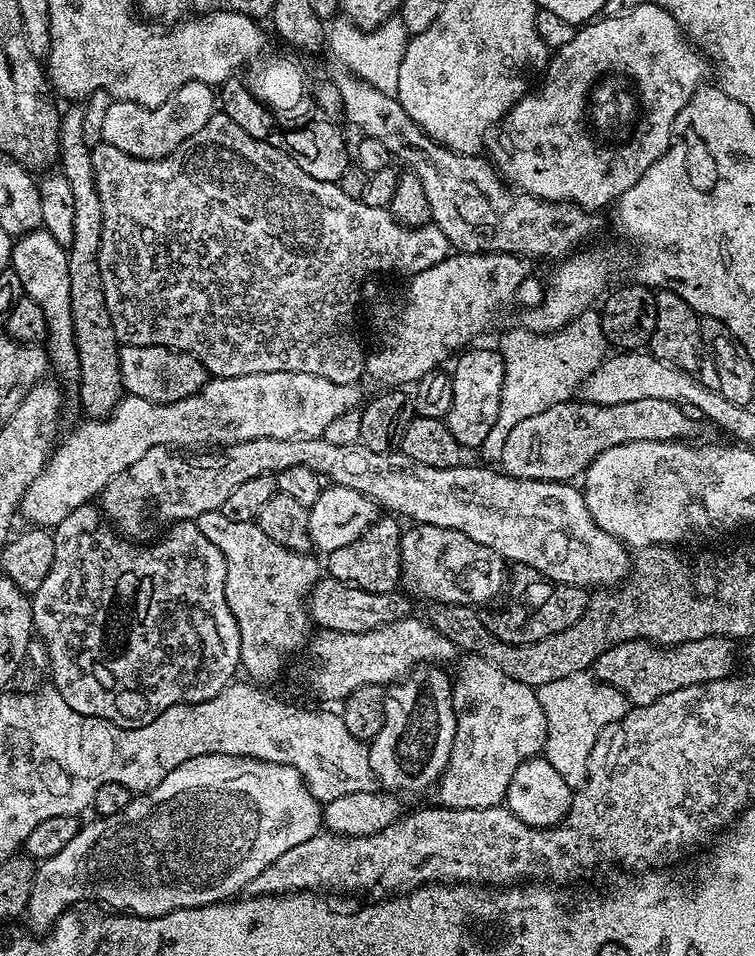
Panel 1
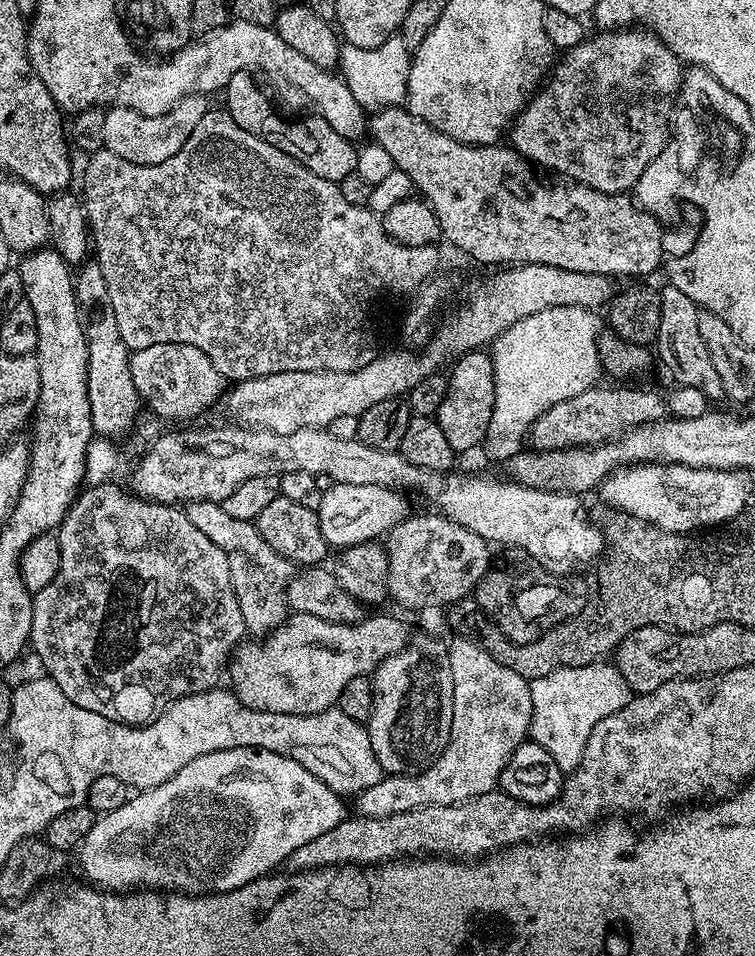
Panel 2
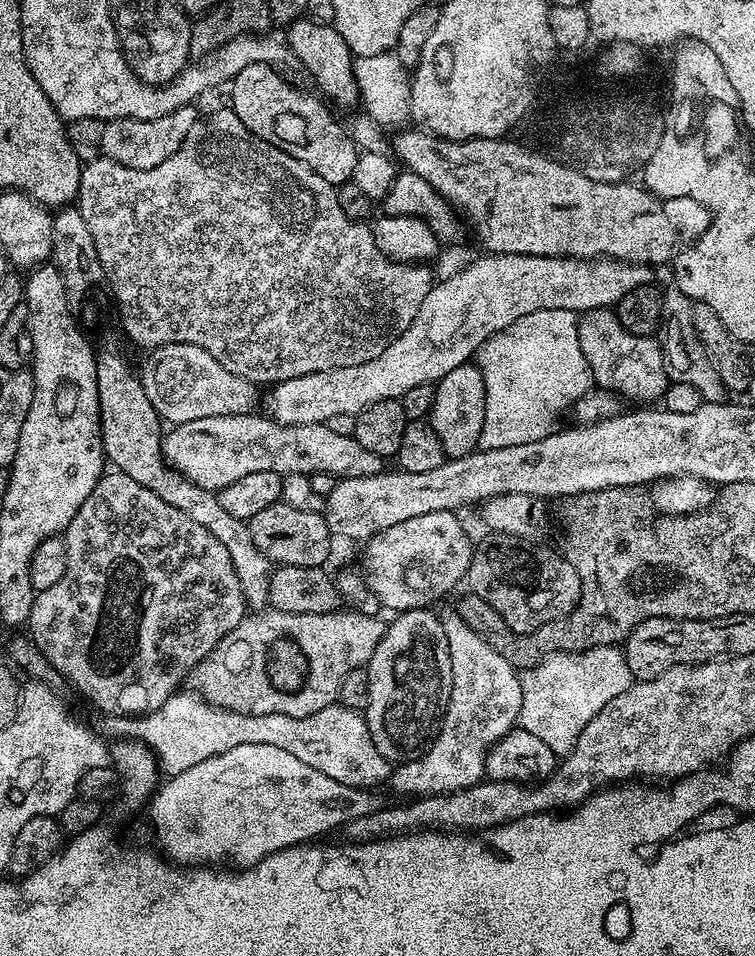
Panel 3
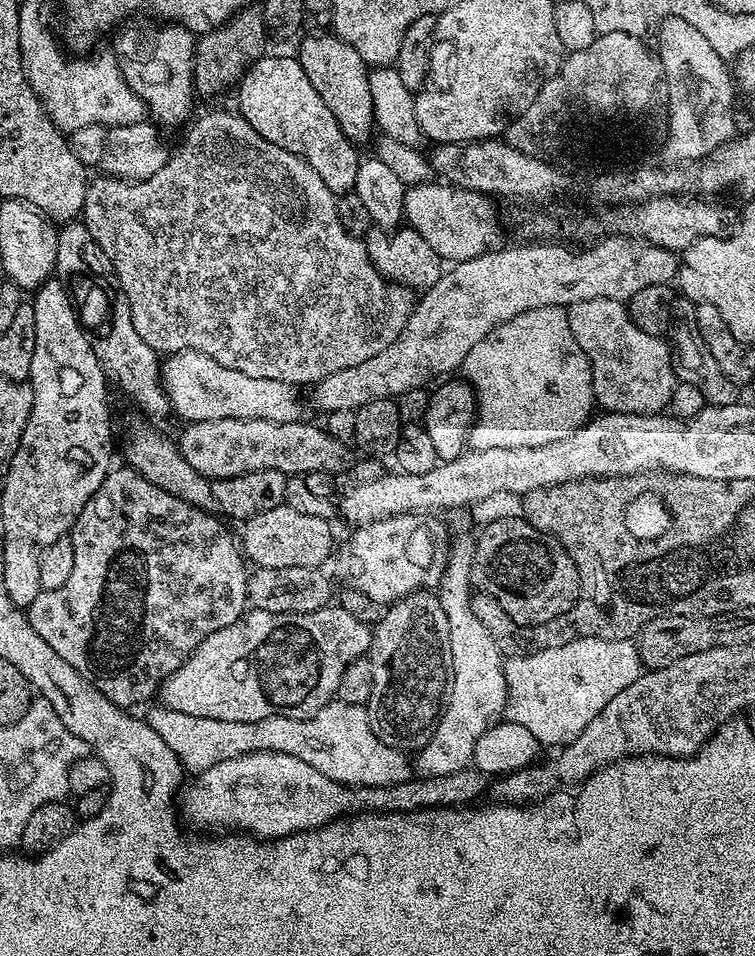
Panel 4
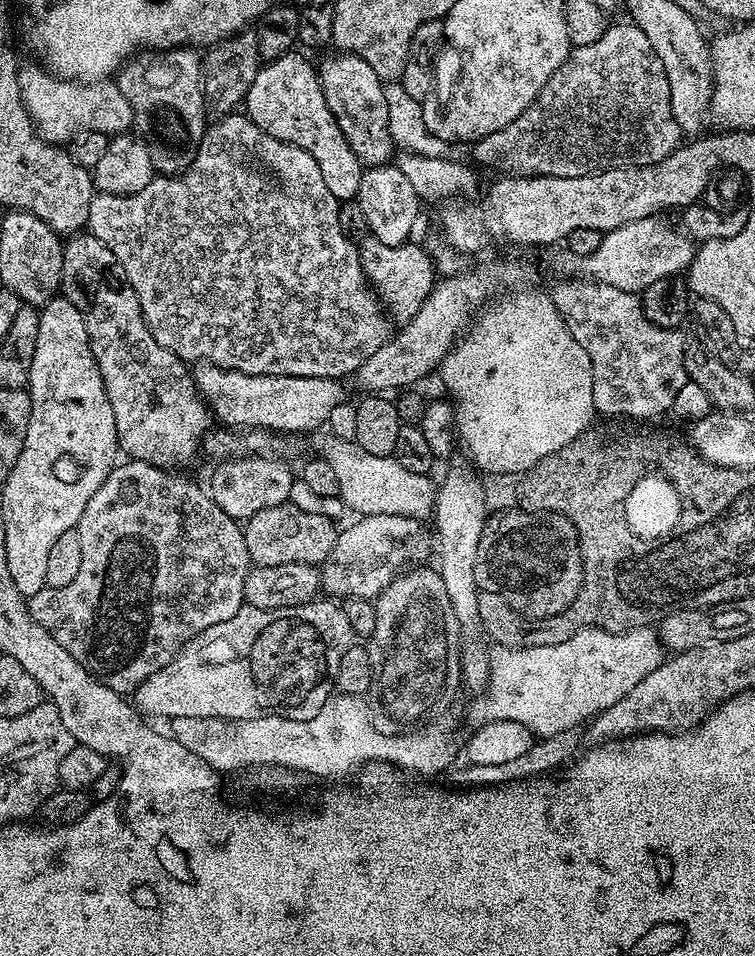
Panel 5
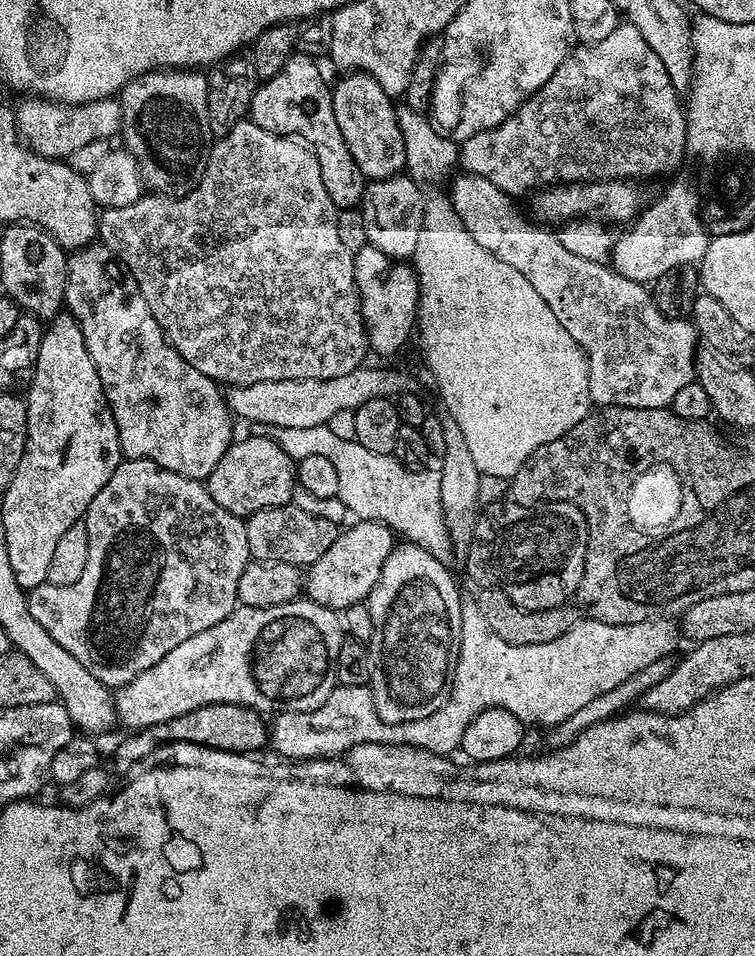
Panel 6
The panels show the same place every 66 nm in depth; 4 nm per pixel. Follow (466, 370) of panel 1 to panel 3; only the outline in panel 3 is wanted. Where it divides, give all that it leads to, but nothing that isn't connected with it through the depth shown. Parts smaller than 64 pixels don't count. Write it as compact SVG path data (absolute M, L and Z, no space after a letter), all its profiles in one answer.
M469 362L450 370L435 383L434 406L428 411L427 421L434 434L442 442L442 450L449 460L469 456L480 448L482 422L486 422L486 382L482 382L482 370Z

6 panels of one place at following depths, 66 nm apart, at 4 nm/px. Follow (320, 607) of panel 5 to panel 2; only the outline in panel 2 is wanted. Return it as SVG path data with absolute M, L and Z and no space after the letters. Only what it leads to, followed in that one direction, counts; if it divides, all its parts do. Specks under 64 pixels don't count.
M292 612L288 619L263 641L261 648L255 648L252 642L244 642L237 647L227 669L226 676L232 679L231 687L236 697L247 708L254 711L266 710L274 714L318 714L325 712L339 701L342 690L354 678L368 676L375 672L386 658L398 654L410 639L410 631L396 616L367 615L358 624L339 624L314 618L314 614Z

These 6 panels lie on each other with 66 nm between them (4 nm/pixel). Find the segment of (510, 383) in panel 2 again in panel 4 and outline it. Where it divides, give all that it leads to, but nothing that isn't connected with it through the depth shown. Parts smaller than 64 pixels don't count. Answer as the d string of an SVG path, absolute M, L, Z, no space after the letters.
M555 304L531 308L513 320L499 324L486 339L474 346L474 350L470 350L470 354L466 354L462 376L476 398L476 418L468 443L477 452L495 448L533 448L562 442L562 438L587 424L594 412L592 367L570 330L567 311Z

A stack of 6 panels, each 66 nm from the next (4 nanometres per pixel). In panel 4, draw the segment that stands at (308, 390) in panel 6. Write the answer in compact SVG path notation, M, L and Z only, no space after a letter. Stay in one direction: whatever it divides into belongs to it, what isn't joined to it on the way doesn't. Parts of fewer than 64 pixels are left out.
M186 350L173 352L163 361L162 383L171 411L176 411L184 422L197 420L269 420L294 422L304 420L304 404L300 401L297 385L270 378L254 378L242 370L230 370L222 362L214 362L205 352Z

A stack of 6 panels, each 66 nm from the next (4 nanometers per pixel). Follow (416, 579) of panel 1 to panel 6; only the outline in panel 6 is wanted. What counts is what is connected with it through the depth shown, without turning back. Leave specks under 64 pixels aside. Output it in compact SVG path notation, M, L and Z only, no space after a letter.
M360 519L354 526L343 529L337 535L334 546L330 546L330 550L326 550L326 554L322 554L318 562L307 565L307 599L337 610L367 601L370 590L374 590L382 574L386 558L390 558L393 547L394 533L385 524Z

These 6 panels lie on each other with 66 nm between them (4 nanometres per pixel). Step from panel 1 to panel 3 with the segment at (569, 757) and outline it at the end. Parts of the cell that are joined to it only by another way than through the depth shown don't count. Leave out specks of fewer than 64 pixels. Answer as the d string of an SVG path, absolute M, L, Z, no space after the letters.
M619 647L557 652L520 676L522 710L519 727L546 742L557 757L563 758L572 751L578 742L578 734L586 730L590 718L597 716L602 706L614 702L614 698L631 688L633 683L632 671Z

